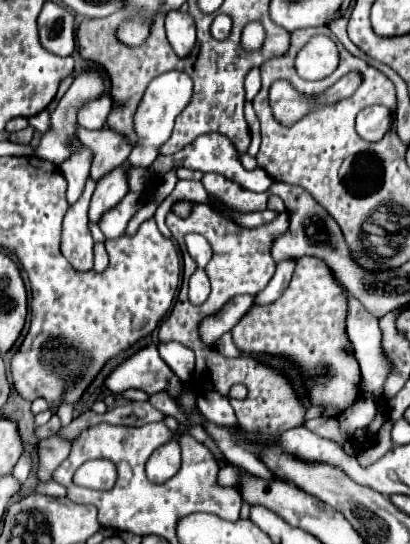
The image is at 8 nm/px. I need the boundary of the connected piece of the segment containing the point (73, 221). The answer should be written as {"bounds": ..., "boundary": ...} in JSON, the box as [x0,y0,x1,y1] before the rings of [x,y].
{"bounds":[62,180,96,270],"boundary":[[[86,180],[80,200],[70,206],[62,224],[62,254],[76,270],[90,270],[94,266],[92,234],[88,230],[88,204],[96,182]]]}

